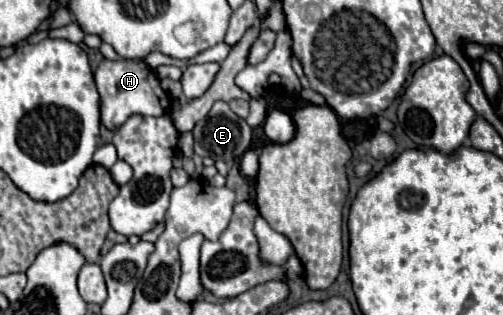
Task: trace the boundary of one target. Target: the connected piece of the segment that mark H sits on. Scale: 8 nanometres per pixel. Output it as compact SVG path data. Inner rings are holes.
M102 60L94 72L96 86L102 98L102 124L108 130L118 130L130 116L164 116L170 110L170 98L162 90L160 80L152 68L146 68L142 60Z

